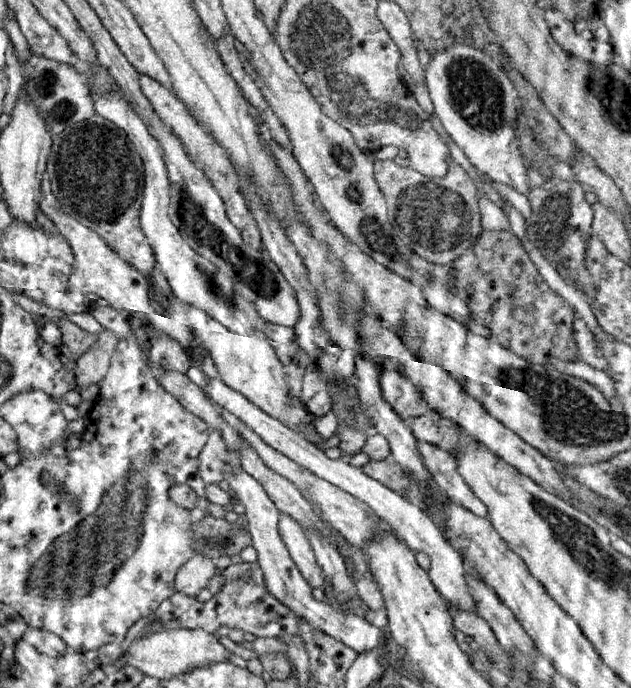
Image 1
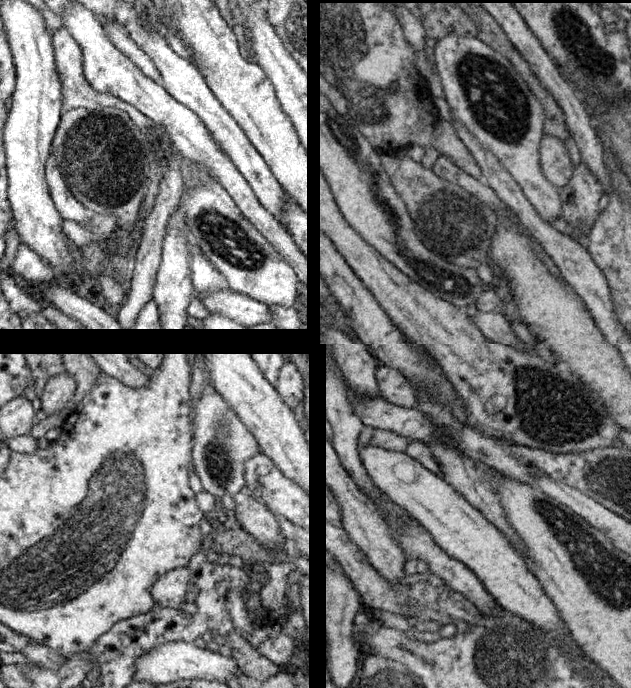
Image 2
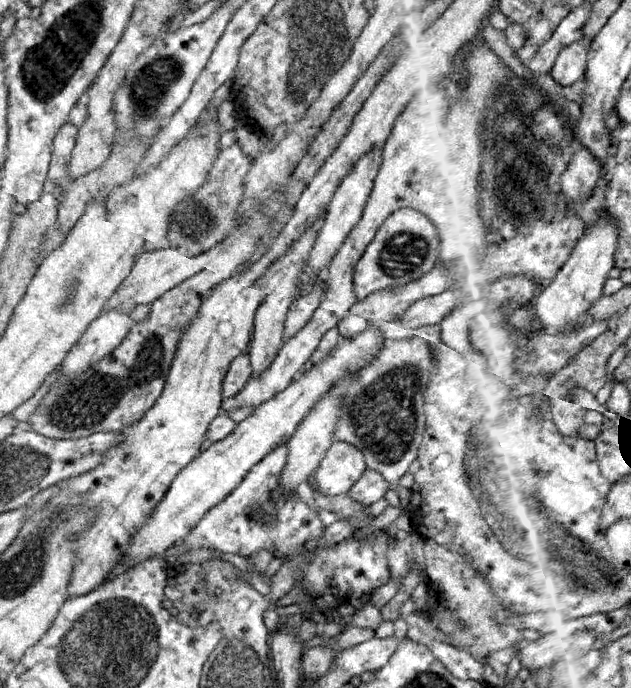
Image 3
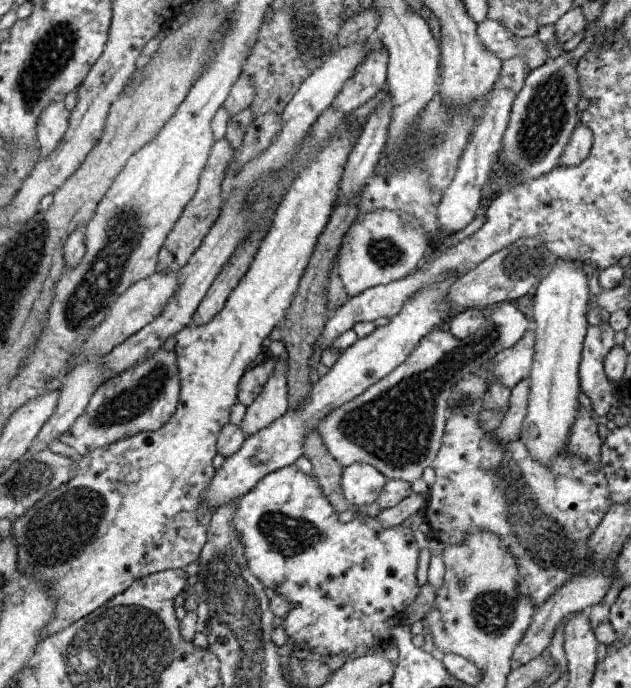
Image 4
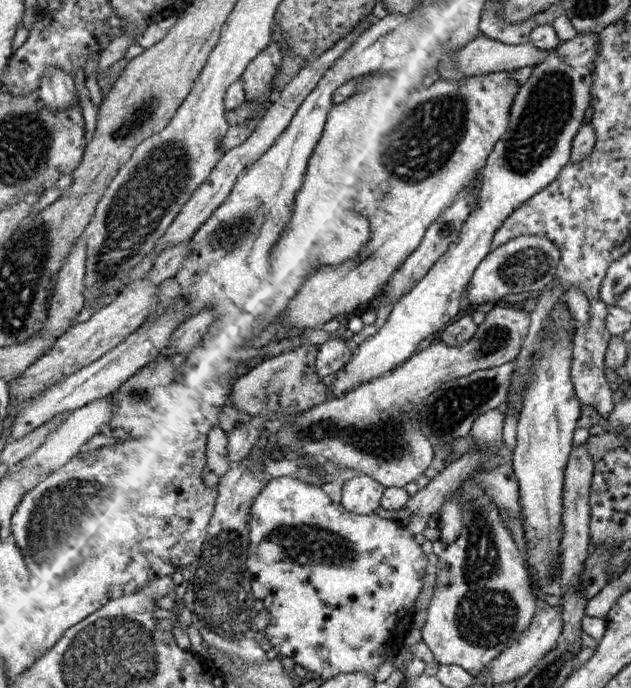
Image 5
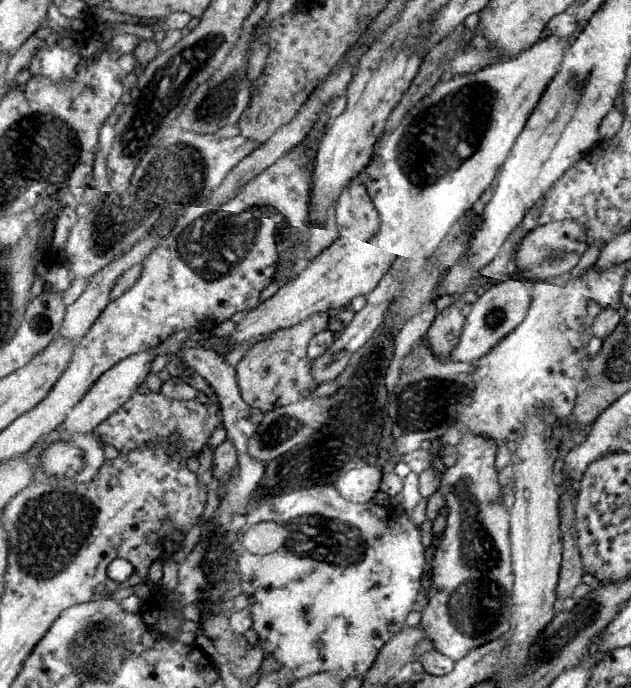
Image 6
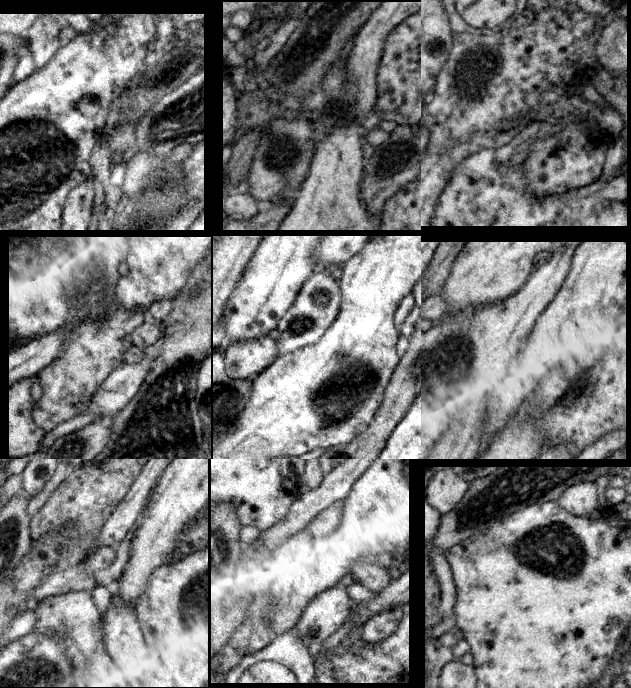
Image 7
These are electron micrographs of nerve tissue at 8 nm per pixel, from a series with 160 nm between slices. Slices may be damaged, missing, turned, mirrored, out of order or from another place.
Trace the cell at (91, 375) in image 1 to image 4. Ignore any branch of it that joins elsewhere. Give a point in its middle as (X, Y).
(583, 442)

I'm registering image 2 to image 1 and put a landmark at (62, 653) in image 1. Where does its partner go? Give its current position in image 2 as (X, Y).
(42, 660)

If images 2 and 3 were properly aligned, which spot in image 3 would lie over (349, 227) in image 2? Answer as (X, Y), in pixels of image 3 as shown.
(296, 223)

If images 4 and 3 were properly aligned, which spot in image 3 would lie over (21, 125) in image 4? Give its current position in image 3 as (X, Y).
(32, 124)

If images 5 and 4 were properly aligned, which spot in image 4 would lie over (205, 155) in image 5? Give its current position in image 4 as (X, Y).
(199, 163)

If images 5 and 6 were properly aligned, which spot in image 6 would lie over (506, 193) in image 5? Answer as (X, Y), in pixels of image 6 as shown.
(527, 187)

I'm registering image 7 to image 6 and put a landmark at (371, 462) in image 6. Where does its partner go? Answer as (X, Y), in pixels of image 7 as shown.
(593, 475)

